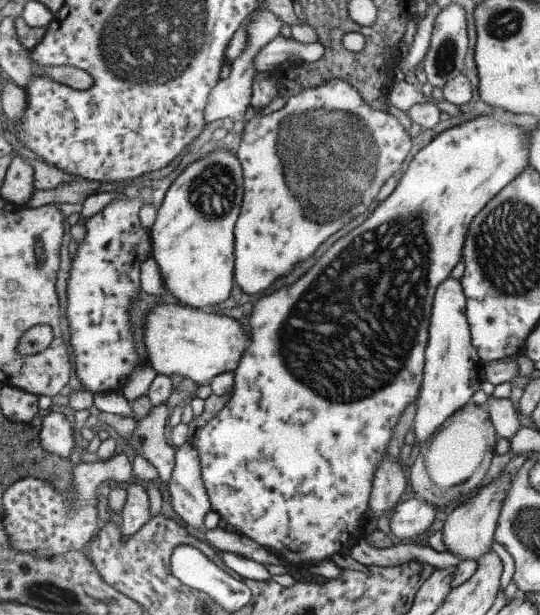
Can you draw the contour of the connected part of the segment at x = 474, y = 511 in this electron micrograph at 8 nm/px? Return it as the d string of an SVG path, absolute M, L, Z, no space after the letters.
M505 468L499 470L498 477L491 479L491 483L477 488L469 498L463 499L463 505L455 507L447 514L440 531L443 545L451 555L457 555L463 560L473 559L476 561L484 553L490 551L491 543L494 541L493 537L495 537L500 507L507 497L507 492L511 489L511 480L515 479L515 475L508 475Z

